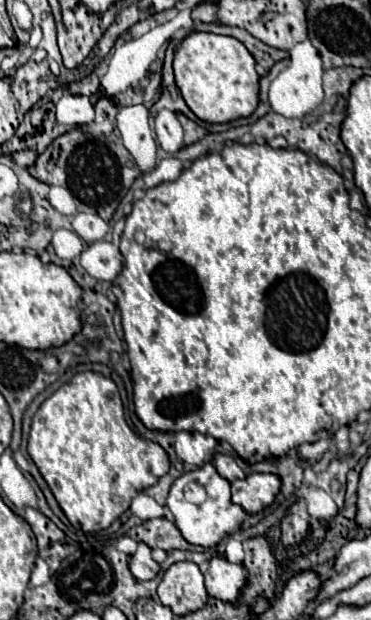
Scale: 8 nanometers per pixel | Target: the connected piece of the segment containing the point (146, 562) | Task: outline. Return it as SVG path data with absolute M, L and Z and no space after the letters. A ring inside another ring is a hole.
M138 543L136 553L130 557L130 571L136 579L140 581L148 581L154 579L156 573L160 571L158 563L152 559L150 555L150 547L146 543Z

